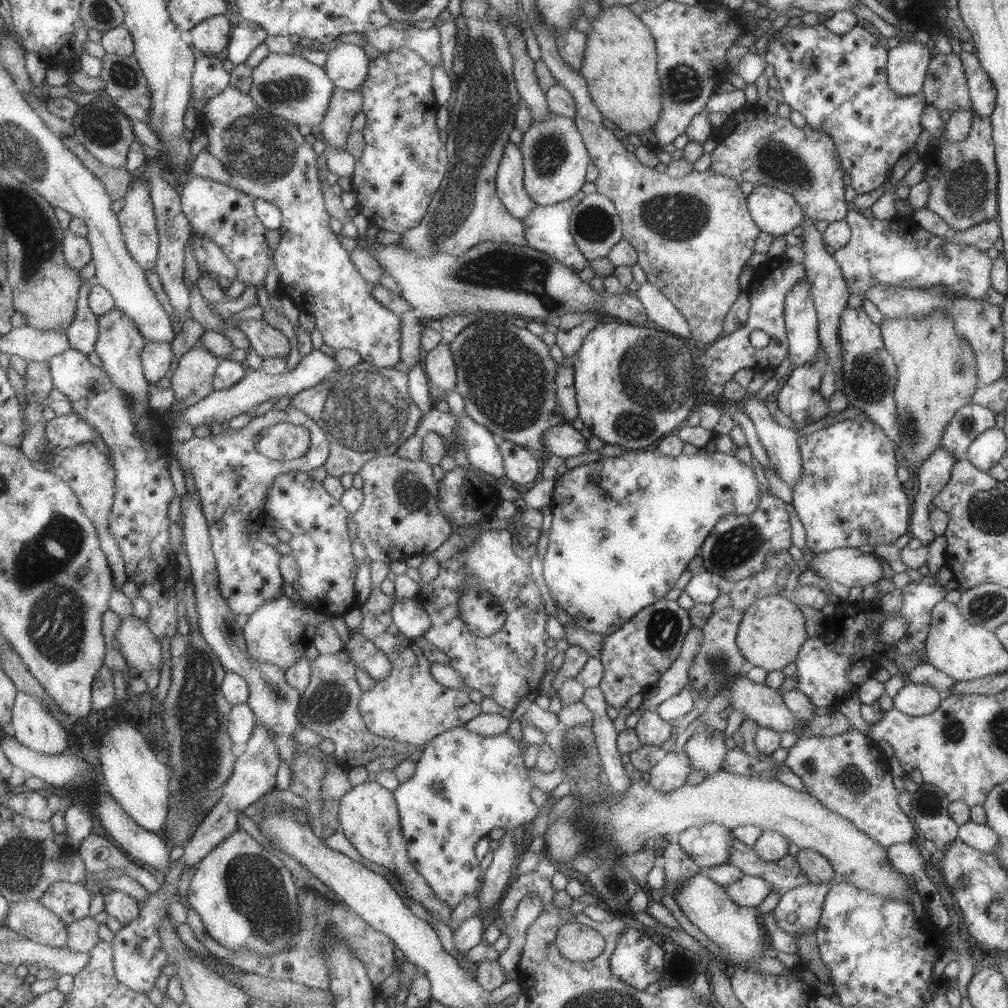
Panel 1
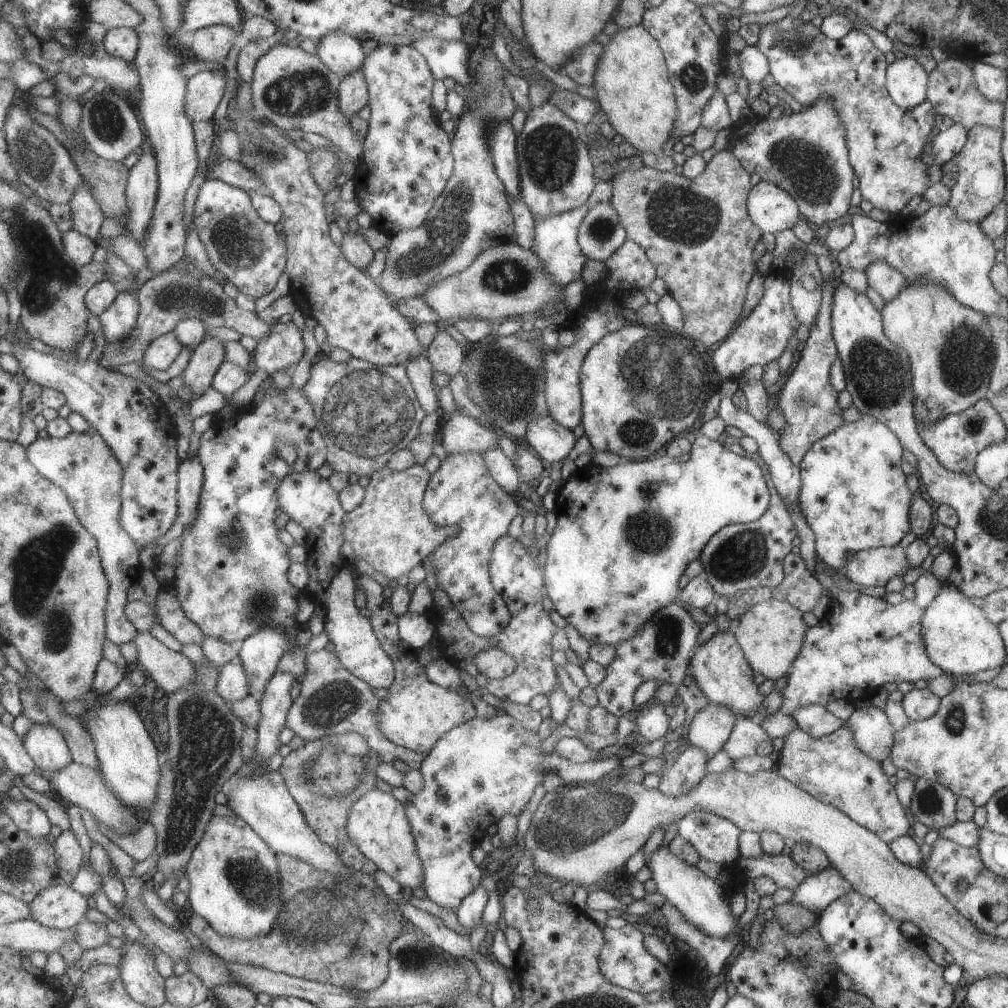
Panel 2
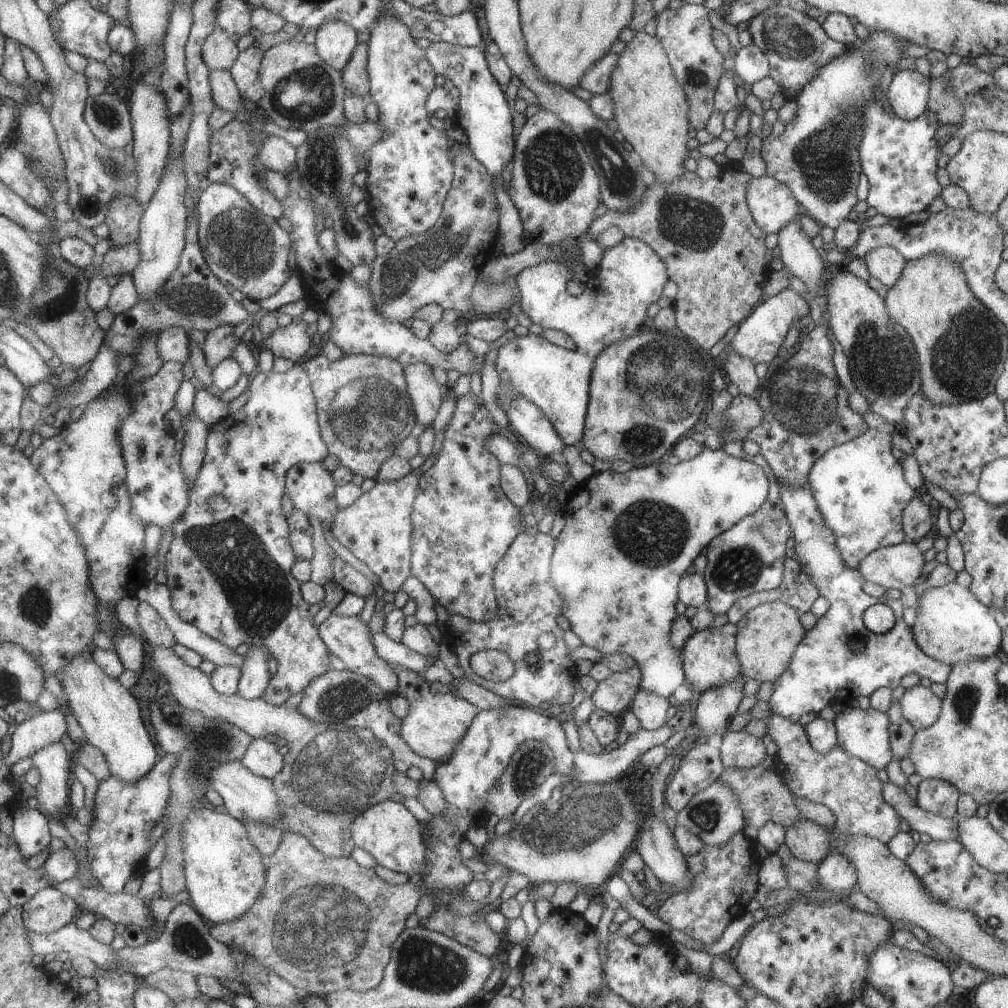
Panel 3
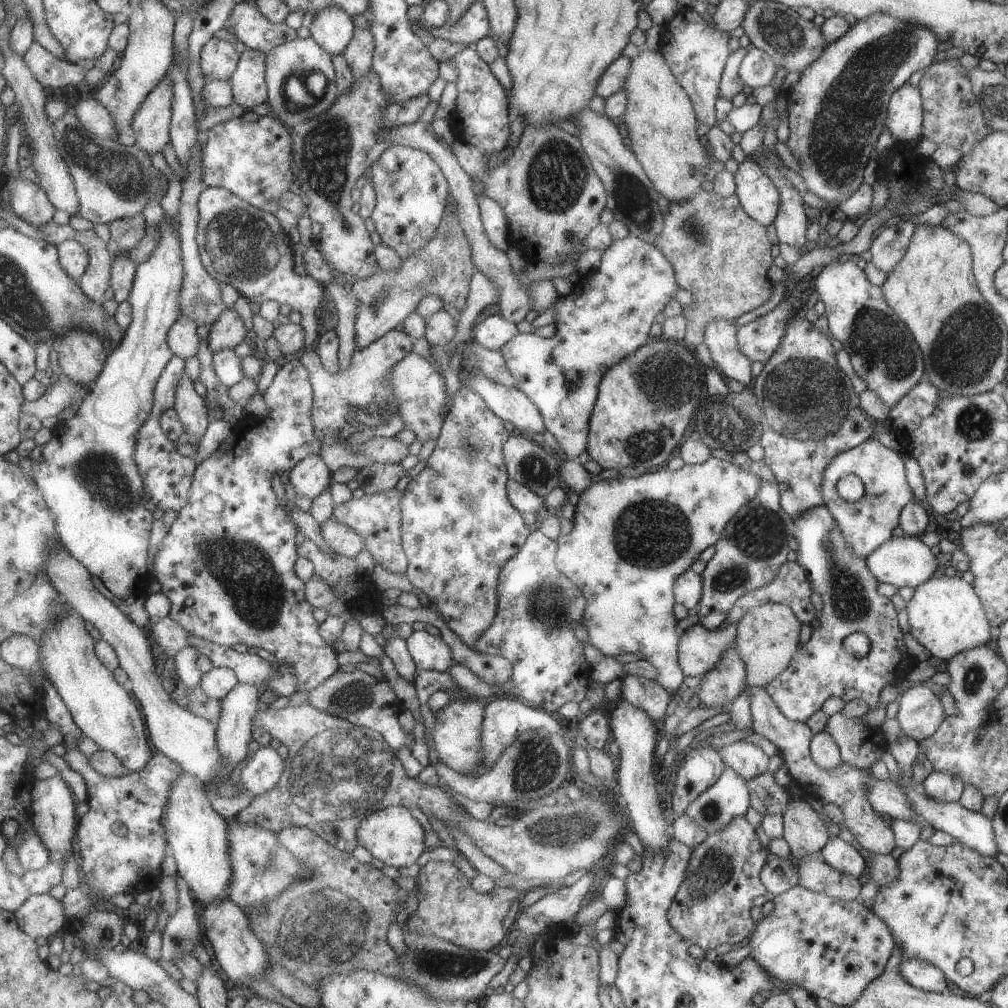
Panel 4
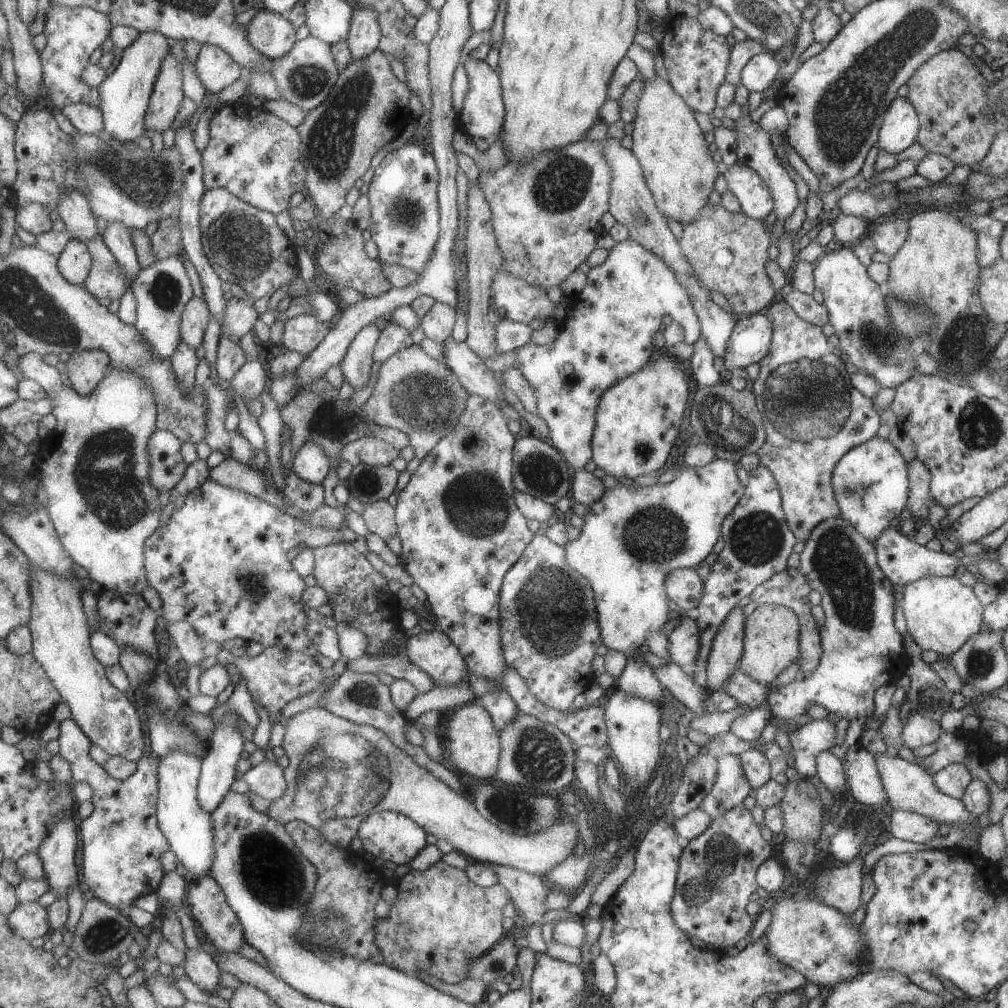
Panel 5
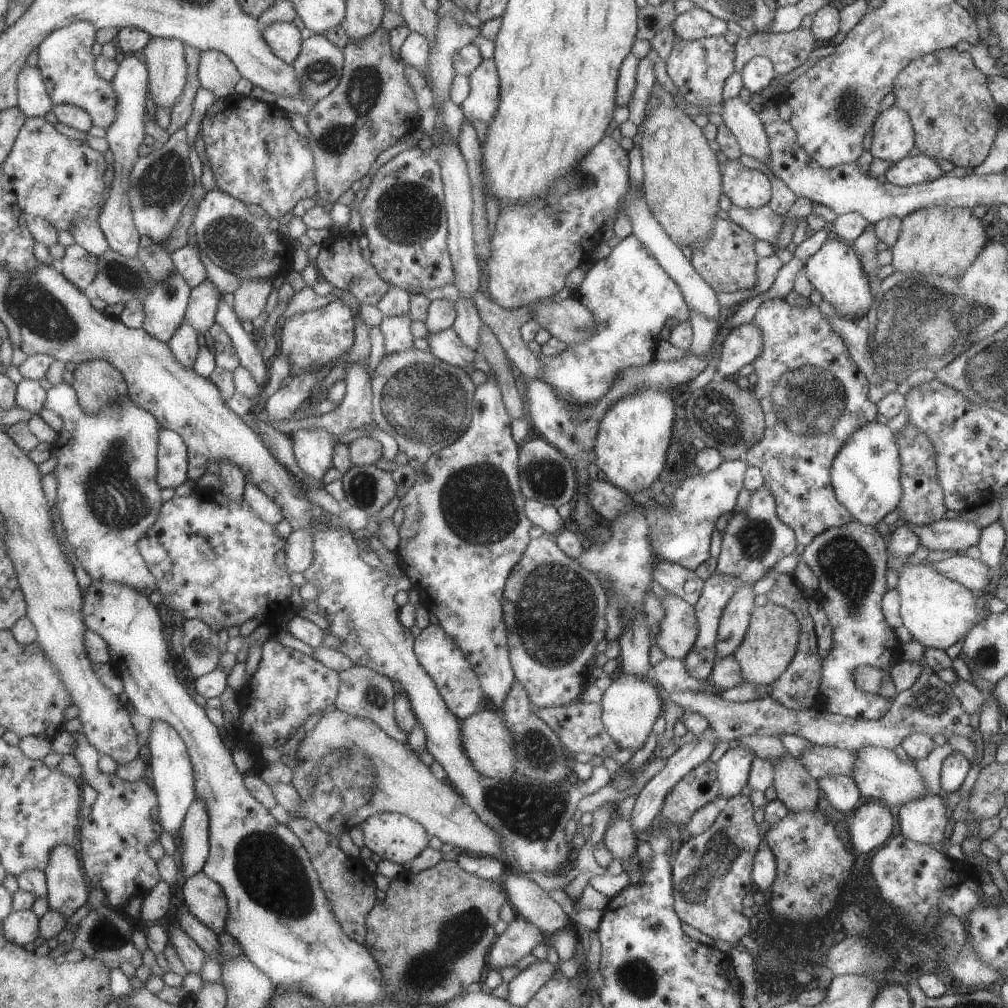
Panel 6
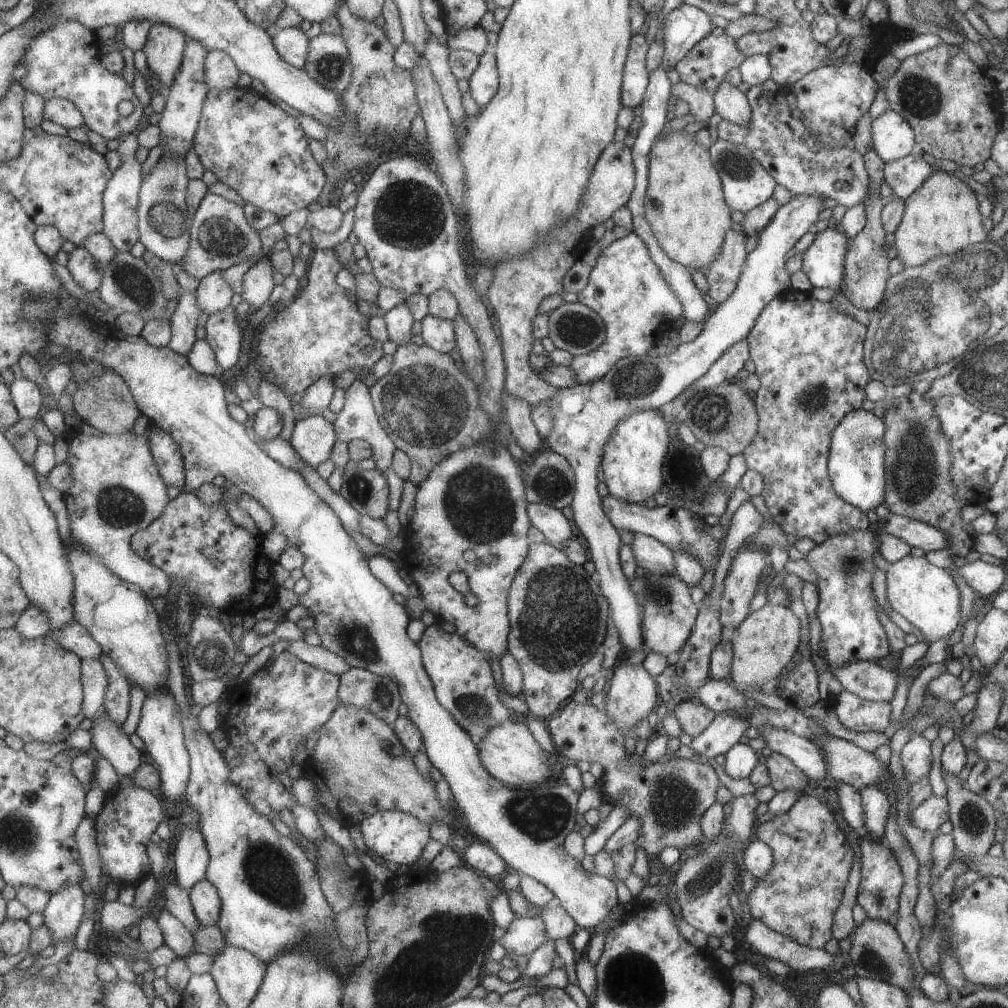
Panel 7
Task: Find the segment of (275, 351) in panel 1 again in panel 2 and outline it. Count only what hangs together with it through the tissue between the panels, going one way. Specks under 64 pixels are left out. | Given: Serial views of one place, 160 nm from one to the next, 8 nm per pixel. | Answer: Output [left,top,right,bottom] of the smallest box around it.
[99,255,272,371]

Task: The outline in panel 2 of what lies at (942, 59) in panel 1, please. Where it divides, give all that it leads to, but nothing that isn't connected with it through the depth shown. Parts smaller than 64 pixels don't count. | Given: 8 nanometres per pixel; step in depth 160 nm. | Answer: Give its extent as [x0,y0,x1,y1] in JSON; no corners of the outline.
[926,55,1004,131]

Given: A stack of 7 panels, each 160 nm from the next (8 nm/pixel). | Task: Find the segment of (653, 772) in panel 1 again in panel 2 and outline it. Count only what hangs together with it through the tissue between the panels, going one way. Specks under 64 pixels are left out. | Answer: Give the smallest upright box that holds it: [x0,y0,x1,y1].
[657,744,710,797]

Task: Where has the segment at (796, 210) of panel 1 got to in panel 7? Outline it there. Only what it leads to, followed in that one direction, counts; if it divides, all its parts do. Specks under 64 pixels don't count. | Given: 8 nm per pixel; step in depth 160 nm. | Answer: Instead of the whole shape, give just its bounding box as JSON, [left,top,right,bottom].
[708,137,776,213]

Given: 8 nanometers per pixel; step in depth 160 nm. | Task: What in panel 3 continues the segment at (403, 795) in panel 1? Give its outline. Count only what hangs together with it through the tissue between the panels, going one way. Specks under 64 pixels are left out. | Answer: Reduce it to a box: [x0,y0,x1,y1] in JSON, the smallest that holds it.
[422,704,574,893]

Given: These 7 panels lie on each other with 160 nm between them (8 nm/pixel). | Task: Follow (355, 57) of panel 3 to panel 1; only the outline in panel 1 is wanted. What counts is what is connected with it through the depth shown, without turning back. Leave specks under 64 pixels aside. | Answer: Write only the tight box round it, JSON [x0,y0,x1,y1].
[321,88,363,149]

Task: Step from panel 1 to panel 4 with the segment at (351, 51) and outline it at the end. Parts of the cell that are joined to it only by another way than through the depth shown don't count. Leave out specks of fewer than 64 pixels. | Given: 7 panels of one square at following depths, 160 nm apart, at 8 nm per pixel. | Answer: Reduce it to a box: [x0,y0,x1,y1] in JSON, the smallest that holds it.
[309,6,355,56]

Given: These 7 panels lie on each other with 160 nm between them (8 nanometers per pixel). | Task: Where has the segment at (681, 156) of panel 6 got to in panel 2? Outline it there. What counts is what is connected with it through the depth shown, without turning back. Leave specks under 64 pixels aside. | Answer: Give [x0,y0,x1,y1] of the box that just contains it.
[592,24,677,154]

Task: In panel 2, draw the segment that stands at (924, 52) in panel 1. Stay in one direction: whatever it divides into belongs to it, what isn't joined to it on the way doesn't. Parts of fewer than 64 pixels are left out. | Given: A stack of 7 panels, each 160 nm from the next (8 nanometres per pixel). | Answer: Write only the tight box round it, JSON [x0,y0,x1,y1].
[886,57,928,110]

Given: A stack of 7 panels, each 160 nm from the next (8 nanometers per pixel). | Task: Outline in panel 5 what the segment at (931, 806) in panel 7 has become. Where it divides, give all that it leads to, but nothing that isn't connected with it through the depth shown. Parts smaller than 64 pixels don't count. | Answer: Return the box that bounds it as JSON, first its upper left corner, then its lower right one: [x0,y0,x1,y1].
[889,810,938,843]

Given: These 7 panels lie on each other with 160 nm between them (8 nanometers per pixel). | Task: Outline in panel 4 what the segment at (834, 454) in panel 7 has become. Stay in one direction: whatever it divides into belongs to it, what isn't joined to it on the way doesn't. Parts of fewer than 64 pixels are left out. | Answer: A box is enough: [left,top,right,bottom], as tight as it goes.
[821,438,913,558]

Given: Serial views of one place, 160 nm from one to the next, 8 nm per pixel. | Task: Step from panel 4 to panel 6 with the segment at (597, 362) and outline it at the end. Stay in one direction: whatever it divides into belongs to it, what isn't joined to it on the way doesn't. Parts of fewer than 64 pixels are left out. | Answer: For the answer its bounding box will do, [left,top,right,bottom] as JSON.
[537,235,689,406]

